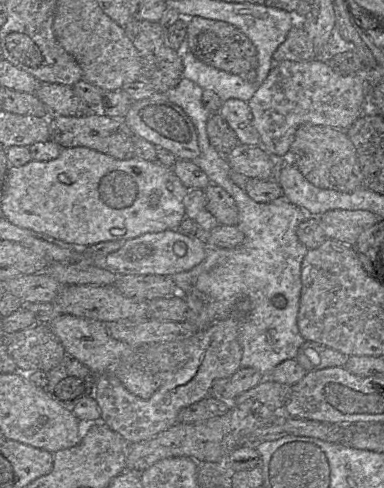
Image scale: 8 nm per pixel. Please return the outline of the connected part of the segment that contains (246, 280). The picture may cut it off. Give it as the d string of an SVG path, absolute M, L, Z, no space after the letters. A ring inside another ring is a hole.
M182 78L178 85L165 93L167 99L179 106L193 122L200 149L194 162L207 175L210 184L223 188L235 201L238 208L237 227L244 234L241 245L232 249L208 247L204 260L191 270L171 275L178 294L197 297L208 309L209 324L223 320L230 315L239 319L238 342L242 348L241 368L258 370L263 379L267 378L273 369L287 359L295 359L299 348L305 342L299 332L297 316L301 295L301 264L308 249L299 241L297 228L304 220L311 218L305 209L292 204L286 199L271 203L258 203L252 200L243 189L230 179L230 167L226 157L220 155L210 144L206 124L212 113L202 105L203 89L189 79Z

